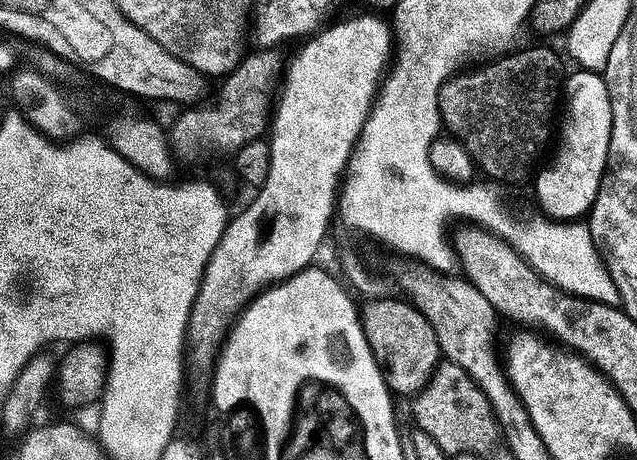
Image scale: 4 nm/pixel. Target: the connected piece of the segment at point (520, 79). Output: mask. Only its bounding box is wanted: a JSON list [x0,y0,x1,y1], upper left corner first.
[440,49,564,183]

